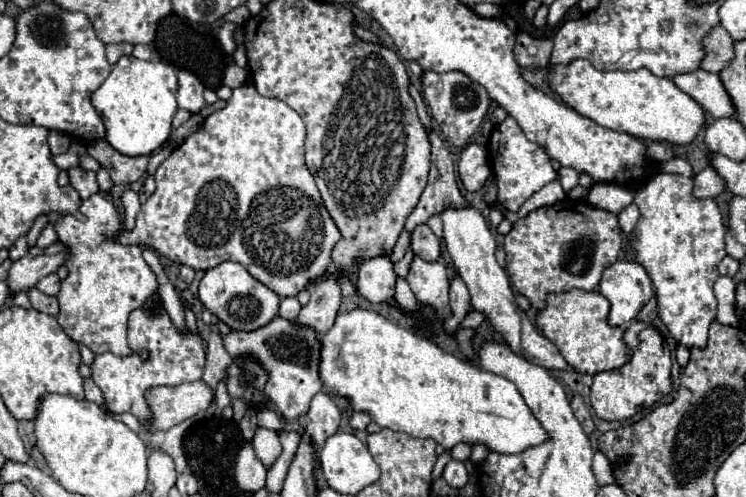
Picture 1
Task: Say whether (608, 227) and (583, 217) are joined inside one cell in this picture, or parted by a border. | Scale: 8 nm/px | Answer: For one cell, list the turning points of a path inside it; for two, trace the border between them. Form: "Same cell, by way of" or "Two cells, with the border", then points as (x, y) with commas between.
Same cell, by way of (596, 220)

